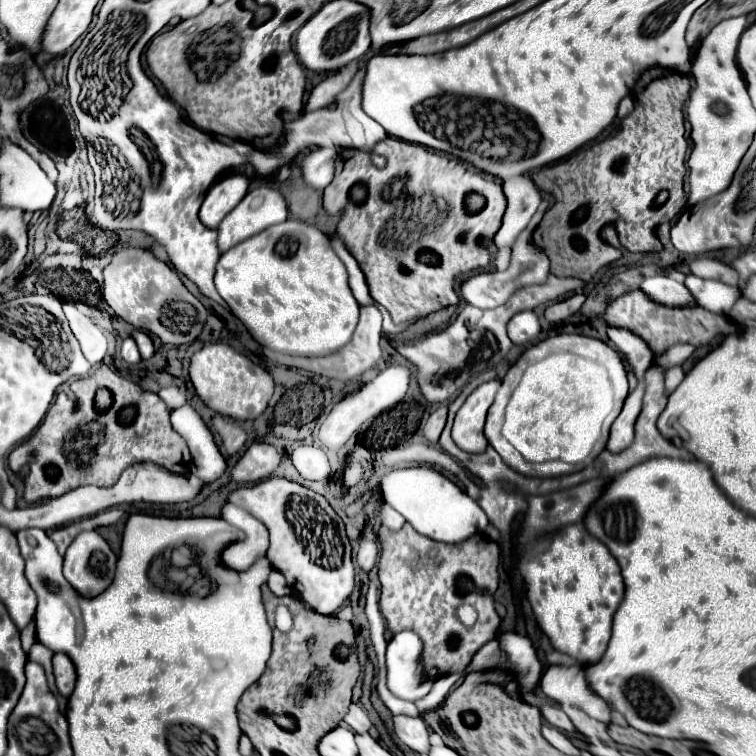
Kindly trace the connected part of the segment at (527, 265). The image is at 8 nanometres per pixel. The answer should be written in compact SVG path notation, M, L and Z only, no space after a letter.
M526 228L518 240L514 242L512 246L512 262L508 266L506 272L494 272L494 274L476 274L472 278L468 278L464 284L462 284L462 296L468 304L472 306L478 306L478 308L496 308L496 306L502 306L518 288L522 286L532 286L532 284L544 284L546 278L550 274L550 260L548 256L538 250L534 244L532 244L532 230Z

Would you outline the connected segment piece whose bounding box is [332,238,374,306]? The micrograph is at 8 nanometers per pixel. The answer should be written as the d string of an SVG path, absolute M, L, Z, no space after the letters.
M334 238L334 240L332 240L332 248L334 248L334 252L342 258L344 266L346 266L346 270L348 270L348 274L350 274L350 288L352 288L352 294L356 296L358 304L360 304L360 306L374 304L374 300L372 300L370 292L368 292L368 286L366 286L364 274L362 274L358 262L354 260L354 256L344 248L342 240L340 240L340 238Z

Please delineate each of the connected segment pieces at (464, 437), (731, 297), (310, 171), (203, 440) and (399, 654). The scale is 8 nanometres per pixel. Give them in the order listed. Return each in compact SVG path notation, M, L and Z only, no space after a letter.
M498 380L480 384L458 410L454 418L454 426L452 426L452 440L464 452L480 454L486 450L488 442L482 430L484 430L486 412L492 406L498 388L500 388Z
M694 274L686 276L686 288L692 292L692 296L702 308L724 316L728 316L730 308L740 296L740 290L734 286L726 286L716 280L702 280Z
M304 160L302 172L304 172L304 180L308 184L312 184L314 188L326 188L334 178L334 162Z
M184 404L182 408L172 412L170 422L172 422L172 428L186 440L190 448L191 473L198 476L204 483L218 480L226 472L226 460L220 454L218 446L214 444L212 432L202 422L200 414L192 406Z
M398 632L388 642L386 664L388 664L388 688L402 700L416 702L424 698L432 688L432 682L424 676L424 666L420 662L422 640L416 632Z

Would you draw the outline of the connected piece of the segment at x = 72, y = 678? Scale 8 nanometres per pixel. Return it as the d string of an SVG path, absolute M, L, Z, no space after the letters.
M54 654L54 676L58 692L68 698L76 686L76 670L66 654Z

